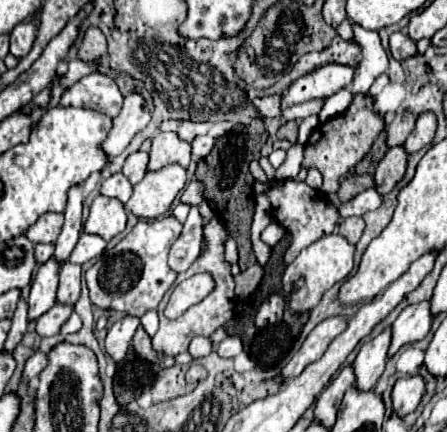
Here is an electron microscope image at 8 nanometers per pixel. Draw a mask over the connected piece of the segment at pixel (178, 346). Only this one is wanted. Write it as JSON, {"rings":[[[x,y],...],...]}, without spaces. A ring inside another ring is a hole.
{"rings":[[[212,218],[212,220],[204,226],[204,238],[208,240],[208,248],[206,248],[206,252],[192,264],[192,266],[196,266],[196,268],[190,268],[190,270],[178,274],[178,280],[184,280],[184,278],[188,278],[188,276],[196,274],[196,270],[198,270],[202,264],[206,264],[206,272],[214,278],[216,288],[214,288],[214,292],[212,292],[206,300],[202,300],[200,304],[188,308],[188,310],[186,310],[180,318],[176,318],[176,320],[164,318],[162,310],[164,310],[164,306],[166,306],[166,302],[168,302],[168,294],[164,296],[164,300],[162,300],[160,306],[158,306],[160,328],[158,328],[158,332],[154,334],[154,338],[152,338],[152,346],[154,346],[156,352],[168,354],[168,356],[176,356],[176,354],[180,354],[180,352],[186,352],[192,338],[196,338],[196,336],[210,336],[218,326],[224,326],[224,324],[234,316],[234,302],[236,302],[234,278],[232,278],[232,274],[230,274],[230,264],[224,260],[224,242],[226,242],[228,236],[230,236],[230,234],[228,234],[228,230],[226,230],[226,226],[224,226],[224,222],[222,222],[220,218]]]}

